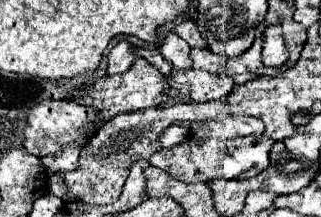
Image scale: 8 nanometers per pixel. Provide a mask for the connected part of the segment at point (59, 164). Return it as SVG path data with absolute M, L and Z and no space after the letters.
M69 146L61 154L41 158L41 162L43 162L47 172L69 172L69 170L75 170L77 164L79 164L77 160L79 160L79 148L77 146Z

